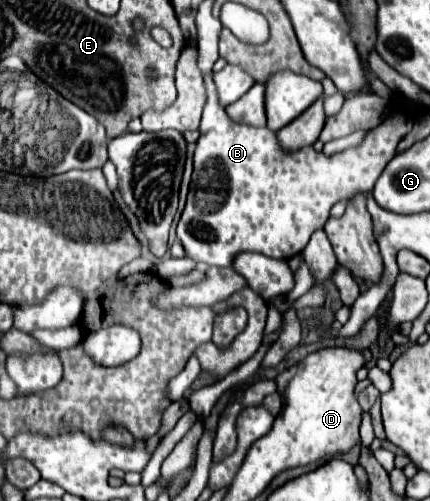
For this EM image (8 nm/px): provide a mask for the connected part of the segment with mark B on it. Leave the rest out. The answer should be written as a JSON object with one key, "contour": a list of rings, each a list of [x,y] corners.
{"contour":[[[202,72],[202,76],[206,88],[206,104],[202,112],[200,138],[194,152],[190,200],[186,200],[186,208],[178,222],[178,240],[182,242],[188,258],[162,260],[154,272],[162,278],[166,272],[186,274],[196,266],[196,262],[206,262],[212,268],[206,270],[204,278],[198,284],[182,288],[168,286],[164,292],[158,292],[152,302],[160,310],[176,310],[182,306],[200,308],[212,306],[216,302],[212,306],[214,314],[224,314],[230,308],[244,306],[248,312],[248,326],[226,348],[220,348],[214,342],[200,344],[194,350],[194,356],[188,360],[186,368],[168,384],[168,396],[172,402],[180,400],[192,388],[200,376],[200,366],[206,374],[220,380],[244,364],[248,358],[252,358],[262,344],[268,306],[262,296],[246,286],[246,280],[236,270],[230,270],[234,258],[240,252],[260,252],[264,256],[284,260],[300,254],[306,248],[312,232],[326,224],[330,208],[338,200],[374,188],[384,166],[394,158],[398,142],[414,126],[408,114],[394,110],[380,126],[366,132],[362,144],[346,148],[338,154],[324,156],[312,146],[304,146],[300,150],[284,150],[276,138],[276,132],[270,128],[252,128],[250,124],[230,120],[226,108],[216,96],[216,84],[212,80],[214,74]]]}

